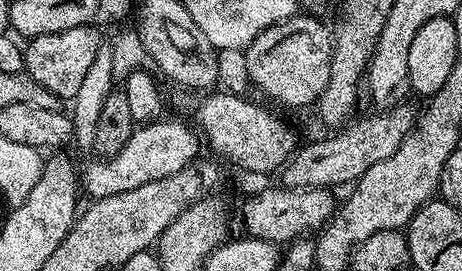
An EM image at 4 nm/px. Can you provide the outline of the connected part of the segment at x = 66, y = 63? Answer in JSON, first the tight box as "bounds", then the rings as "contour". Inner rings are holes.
{"bounds":[25,26,104,100],"contour":[[[81,26],[80,28],[64,28],[64,32],[48,32],[25,43],[26,69],[36,84],[40,84],[48,92],[52,92],[59,100],[72,100],[76,92],[80,92],[80,84],[88,68],[92,68],[92,60],[96,60],[96,52],[104,45],[103,31],[97,26]]]}

